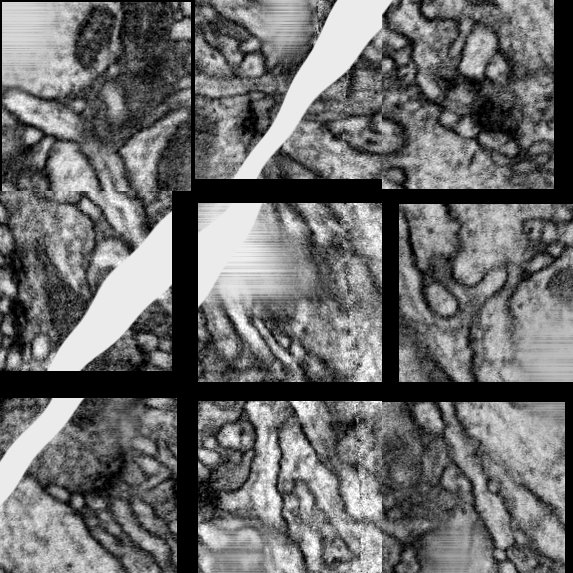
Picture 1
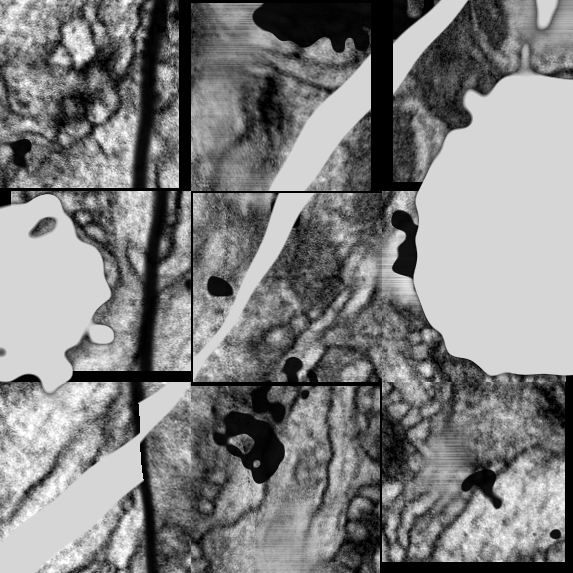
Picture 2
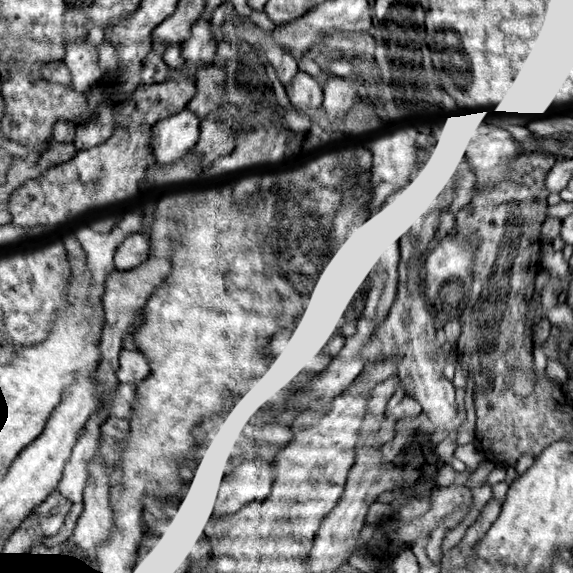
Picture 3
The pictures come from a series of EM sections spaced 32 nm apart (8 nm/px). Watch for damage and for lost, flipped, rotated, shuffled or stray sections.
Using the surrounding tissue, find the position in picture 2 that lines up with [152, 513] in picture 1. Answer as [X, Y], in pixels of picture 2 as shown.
[417, 477]

